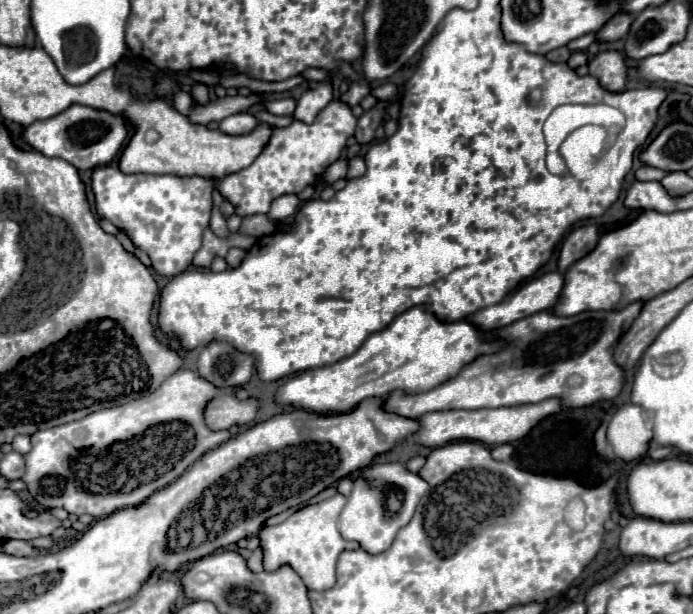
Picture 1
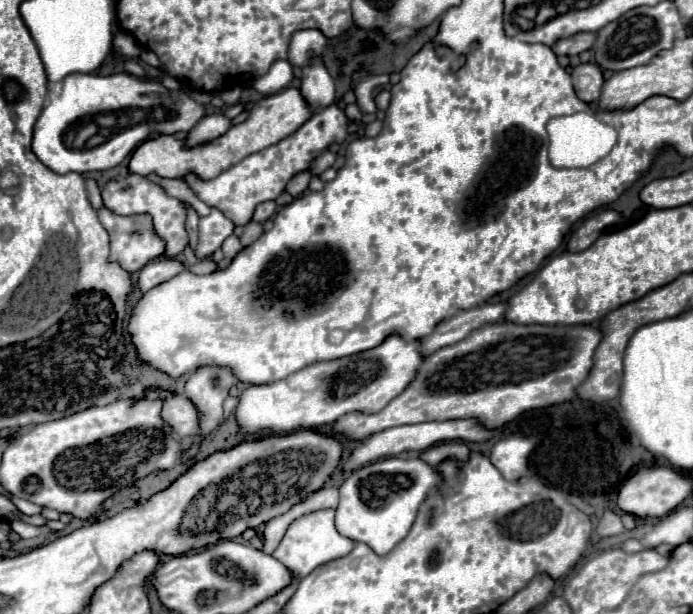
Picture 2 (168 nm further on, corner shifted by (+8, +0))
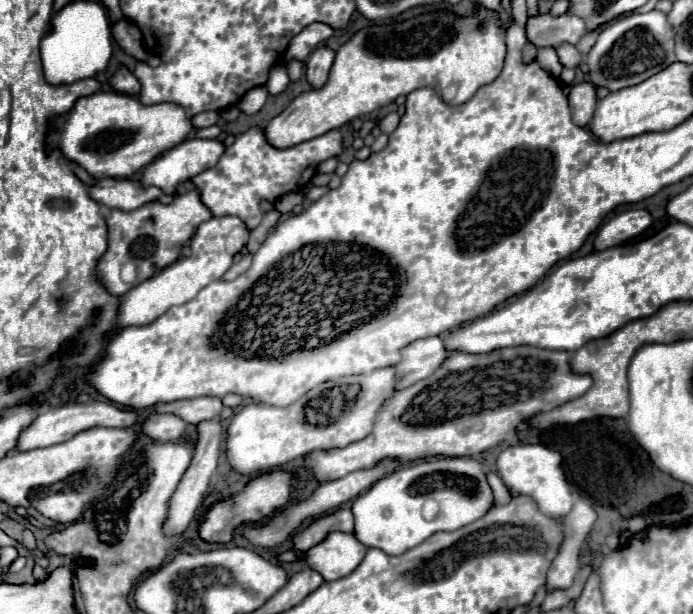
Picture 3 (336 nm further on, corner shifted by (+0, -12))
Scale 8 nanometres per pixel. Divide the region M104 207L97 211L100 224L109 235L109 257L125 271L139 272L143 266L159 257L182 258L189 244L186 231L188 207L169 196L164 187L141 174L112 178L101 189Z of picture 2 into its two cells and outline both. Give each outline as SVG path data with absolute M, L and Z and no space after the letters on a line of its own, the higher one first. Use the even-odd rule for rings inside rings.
M130 174L125 178L112 178L101 189L104 207L117 216L136 216L148 214L152 218L156 234L165 244L163 257L182 258L184 248L189 244L189 234L186 231L188 207L182 201L169 196L164 187L141 174Z
M103 207L97 211L100 224L104 226L109 235L109 257L112 261L120 263L125 271L139 272L143 266L163 257L165 244L156 234L152 218L148 214L136 216L117 216Z

